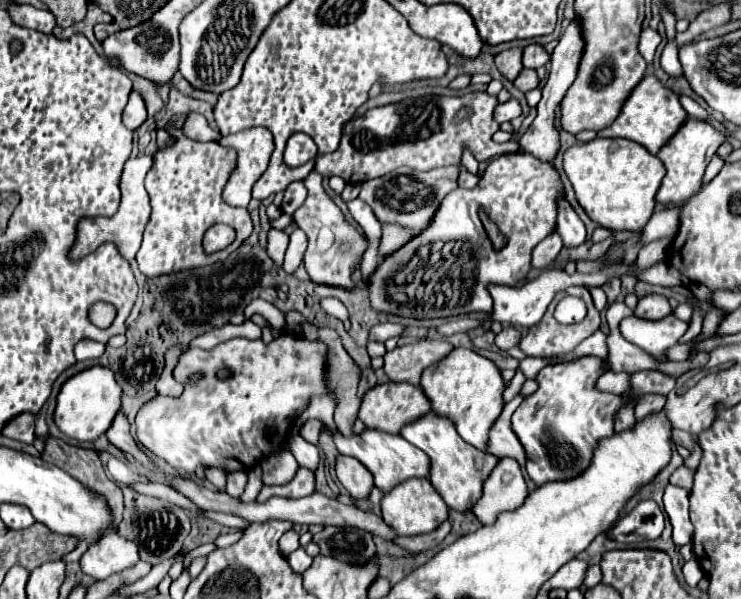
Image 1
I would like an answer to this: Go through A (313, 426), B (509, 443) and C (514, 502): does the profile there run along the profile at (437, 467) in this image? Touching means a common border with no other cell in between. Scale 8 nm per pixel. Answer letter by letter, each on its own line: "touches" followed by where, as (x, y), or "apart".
A: apart
B: touches (492, 453)
C: touches (483, 485)

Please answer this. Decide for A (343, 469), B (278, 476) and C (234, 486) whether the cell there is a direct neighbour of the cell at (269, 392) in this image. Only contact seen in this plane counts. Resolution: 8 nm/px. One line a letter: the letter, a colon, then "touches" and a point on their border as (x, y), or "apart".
A: apart
B: touches (270, 455)
C: touches (237, 471)

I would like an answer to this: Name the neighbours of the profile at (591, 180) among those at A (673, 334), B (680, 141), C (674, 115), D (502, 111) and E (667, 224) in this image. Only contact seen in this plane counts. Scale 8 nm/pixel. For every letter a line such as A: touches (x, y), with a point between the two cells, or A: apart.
A: apart
B: touches (664, 174)
C: touches (632, 141)
D: apart
E: touches (646, 222)

